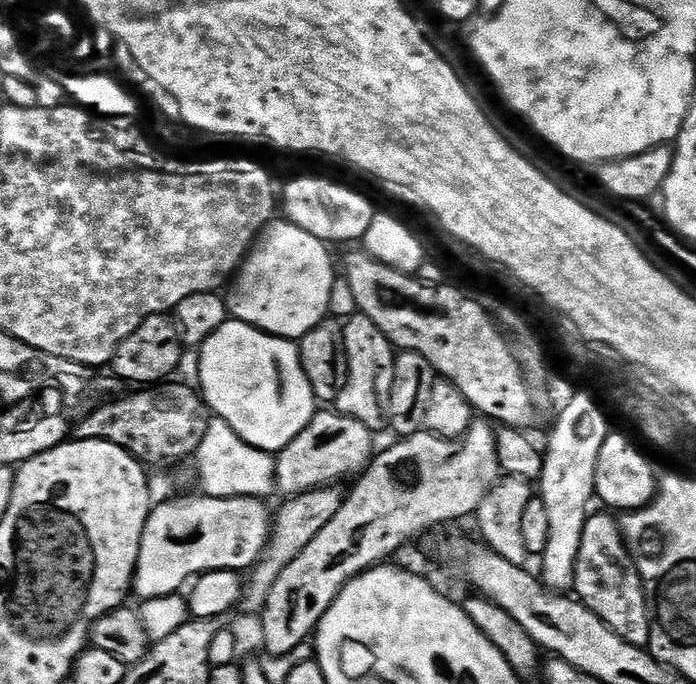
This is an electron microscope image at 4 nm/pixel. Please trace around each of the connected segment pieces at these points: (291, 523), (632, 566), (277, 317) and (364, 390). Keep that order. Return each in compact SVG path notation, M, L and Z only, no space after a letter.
M329 486L327 488L315 488L310 492L304 492L301 496L287 497L280 509L275 509L272 524L272 535L268 538L268 544L264 548L264 555L260 557L256 567L251 569L249 578L242 588L242 608L248 612L263 613L266 606L266 598L270 598L270 590L274 590L274 582L278 582L278 574L310 546L314 534L338 514L346 495L345 489L340 486Z
M593 511L589 515L582 530L582 544L578 546L572 579L575 599L580 600L594 614L598 614L598 618L602 618L602 622L606 622L606 626L610 626L610 630L618 634L618 638L630 642L630 646L647 649L652 622L648 618L644 580L626 546L617 517L607 511L599 511Z
M283 218L273 220L260 231L229 285L230 294L226 296L229 315L272 336L299 341L329 315L330 293L338 279L329 252L326 243L314 235Z
M359 314L349 316L343 321L344 341L346 342L346 362L348 363L348 377L346 386L342 386L342 394L338 394L334 408L346 418L354 418L362 422L374 434L380 434L383 428L389 427L388 403L390 402L390 388L394 383L394 368L397 349L370 322L370 318Z

